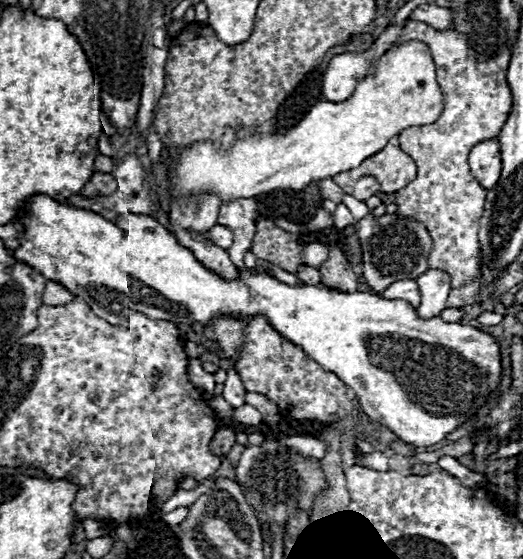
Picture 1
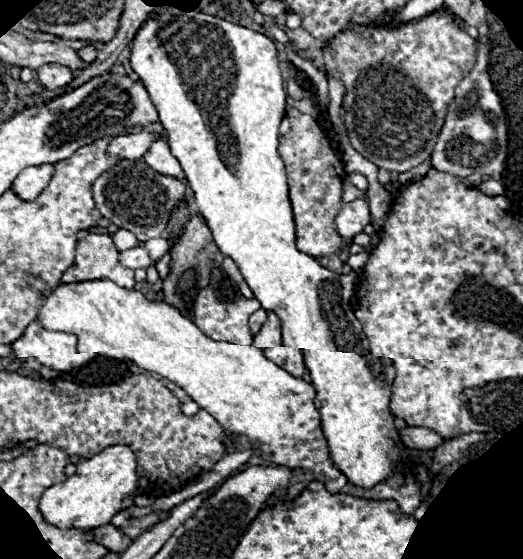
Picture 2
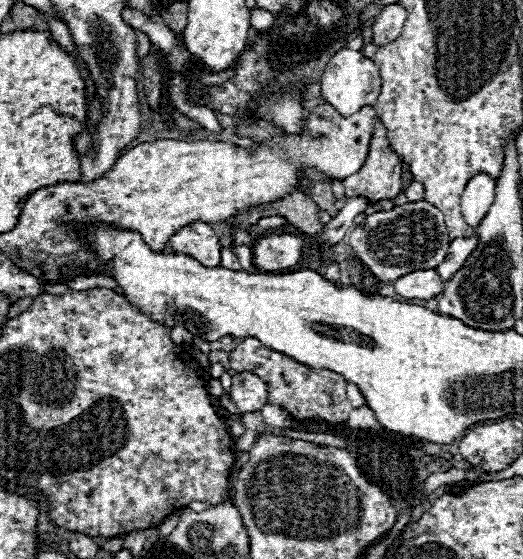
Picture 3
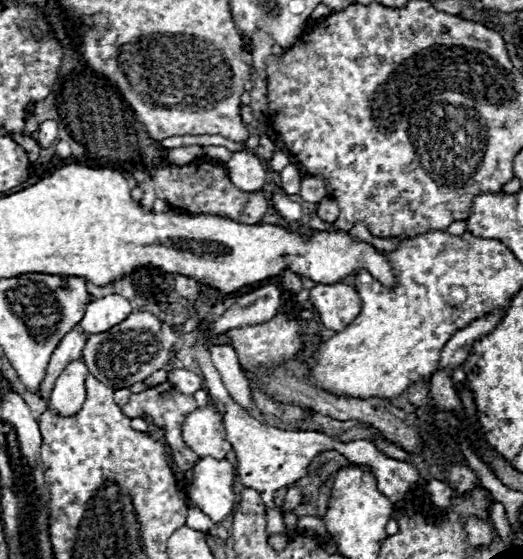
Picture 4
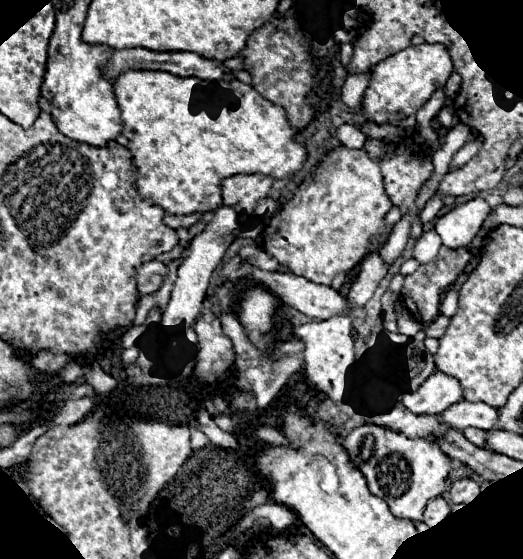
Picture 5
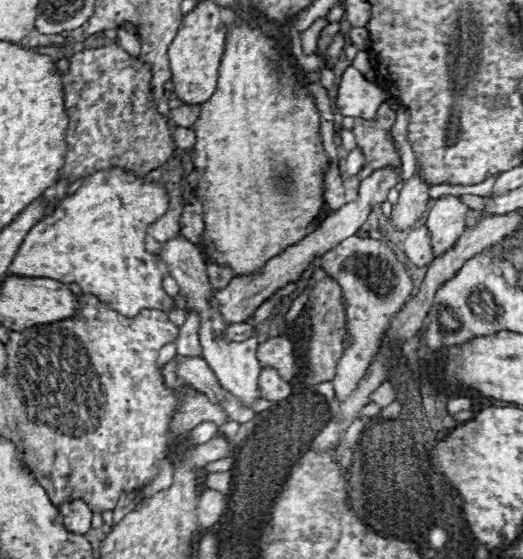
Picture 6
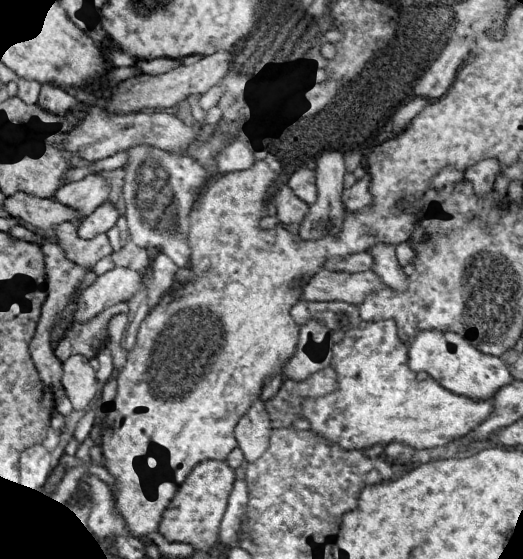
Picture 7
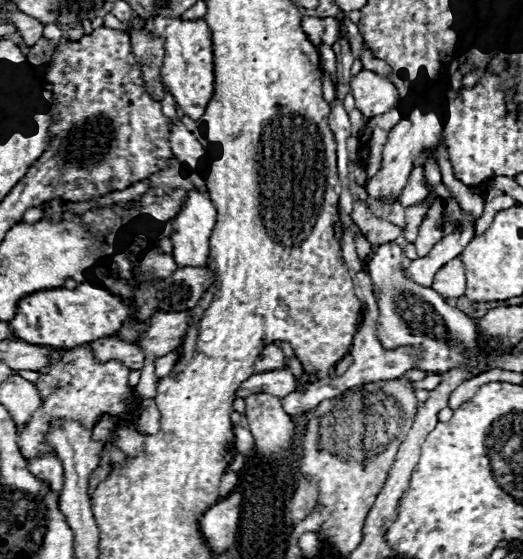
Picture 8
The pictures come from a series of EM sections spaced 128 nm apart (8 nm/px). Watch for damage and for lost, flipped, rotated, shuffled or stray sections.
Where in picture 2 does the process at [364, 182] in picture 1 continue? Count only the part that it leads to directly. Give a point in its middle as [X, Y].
[133, 258]

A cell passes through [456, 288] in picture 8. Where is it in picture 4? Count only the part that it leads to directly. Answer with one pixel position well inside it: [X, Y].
[67, 395]

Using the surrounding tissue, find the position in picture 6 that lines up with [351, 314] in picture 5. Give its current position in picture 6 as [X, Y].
[344, 230]

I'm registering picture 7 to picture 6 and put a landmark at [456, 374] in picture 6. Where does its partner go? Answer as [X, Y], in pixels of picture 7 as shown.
[144, 93]

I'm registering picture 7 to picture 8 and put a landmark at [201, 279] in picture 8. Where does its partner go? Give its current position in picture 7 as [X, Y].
[316, 323]

